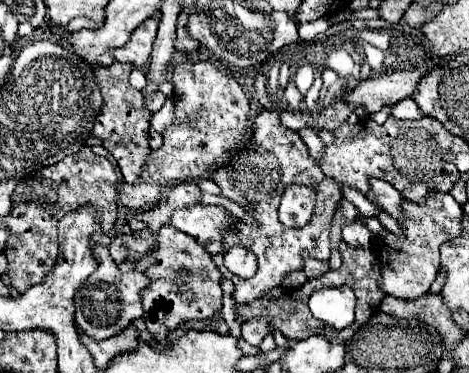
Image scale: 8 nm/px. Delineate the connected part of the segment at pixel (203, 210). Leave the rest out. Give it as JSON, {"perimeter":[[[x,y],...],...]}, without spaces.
{"perimeter":[[[188,205],[184,209],[176,209],[170,217],[170,225],[190,237],[194,237],[210,255],[222,251],[222,233],[228,229],[236,217],[218,207],[218,205]]]}

